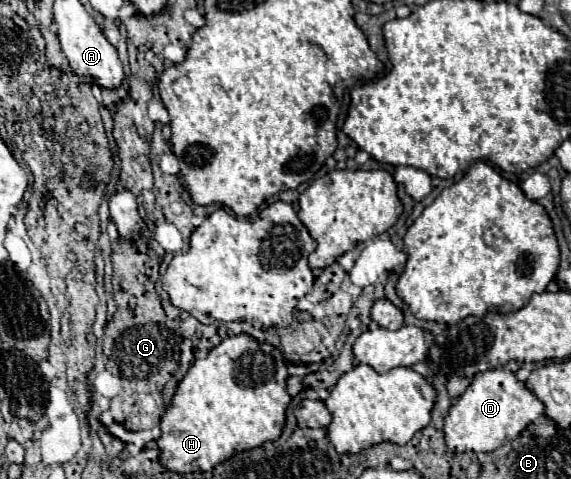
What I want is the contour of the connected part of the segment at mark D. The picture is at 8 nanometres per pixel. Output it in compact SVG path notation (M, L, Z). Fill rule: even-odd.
M493 368L477 374L471 382L471 386L463 392L463 396L457 398L457 402L449 408L449 414L445 416L445 442L451 452L493 452L495 448L503 446L505 442L517 438L535 418L539 418L545 412L543 402L531 394L531 390L525 386L525 382L519 382L517 376L507 368Z

